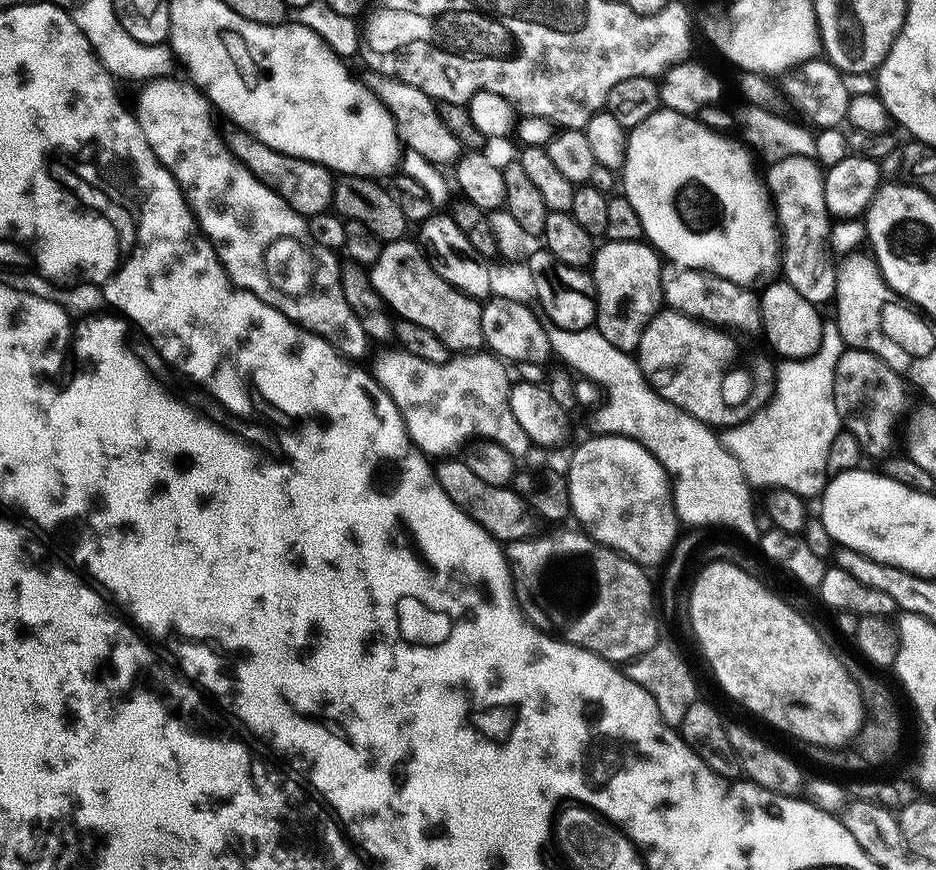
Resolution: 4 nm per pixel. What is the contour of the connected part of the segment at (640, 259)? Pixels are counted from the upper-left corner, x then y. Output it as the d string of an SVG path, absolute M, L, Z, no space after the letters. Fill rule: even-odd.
M608 240L597 247L592 257L590 271L592 278L598 278L602 270L602 280L608 274L610 288L602 286L602 280L592 280L596 287L596 322L595 329L618 350L635 353L638 342L642 342L642 330L661 311L664 295L660 269L662 257L651 244L644 240L634 242L614 242Z

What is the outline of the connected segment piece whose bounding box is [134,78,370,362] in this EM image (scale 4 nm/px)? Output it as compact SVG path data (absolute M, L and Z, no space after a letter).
M176 79L147 81L141 87L144 89L136 102L134 115L142 126L142 134L146 134L146 142L150 142L150 150L154 150L158 162L166 166L166 170L176 179L180 193L188 199L200 231L214 246L226 274L240 288L274 306L274 310L290 318L299 328L305 328L330 342L341 356L347 356L353 362L363 361L370 341L366 330L362 330L362 322L354 318L354 310L350 310L346 303L346 294L342 294L342 264L336 261L337 253L326 246L318 246L318 242L310 238L307 219L297 214L277 192L254 178L246 166L236 161L225 137L216 133L216 124L212 121L214 109L208 103L207 96L195 84Z

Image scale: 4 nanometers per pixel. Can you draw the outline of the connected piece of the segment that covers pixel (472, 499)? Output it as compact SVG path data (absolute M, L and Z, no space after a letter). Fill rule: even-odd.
M460 458L441 459L435 465L434 471L438 486L464 513L474 518L474 522L478 522L478 526L485 528L496 540L511 542L533 535L534 513L528 507L528 503L516 493L515 487L490 486L490 482L482 482L482 478L476 477L470 471L470 466L466 466L463 459Z

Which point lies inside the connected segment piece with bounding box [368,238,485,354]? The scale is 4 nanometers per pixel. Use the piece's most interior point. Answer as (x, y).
(403, 276)

